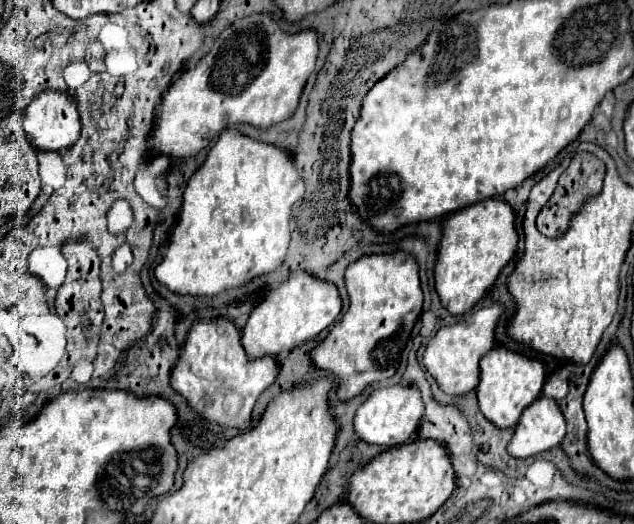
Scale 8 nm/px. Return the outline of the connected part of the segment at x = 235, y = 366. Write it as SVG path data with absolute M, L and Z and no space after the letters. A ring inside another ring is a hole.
M227 317L195 321L181 349L183 353L171 371L171 387L207 421L241 431L249 429L257 397L279 377L277 361L273 357L259 357L249 363L241 345L241 329ZM199 397L203 399L203 411L199 411Z

